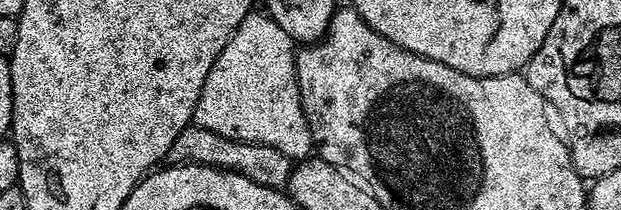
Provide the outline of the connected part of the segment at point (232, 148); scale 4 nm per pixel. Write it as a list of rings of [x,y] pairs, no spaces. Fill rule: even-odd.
[[[195,123],[187,125],[170,143],[167,160],[172,163],[195,163],[213,165],[216,169],[234,171],[238,175],[246,175],[253,183],[262,183],[262,187],[283,190],[288,184],[294,168],[293,158],[282,155],[278,147],[266,147],[262,143],[246,143],[238,139],[226,139],[226,135],[218,135],[218,131],[206,131],[206,127],[198,127]]]

